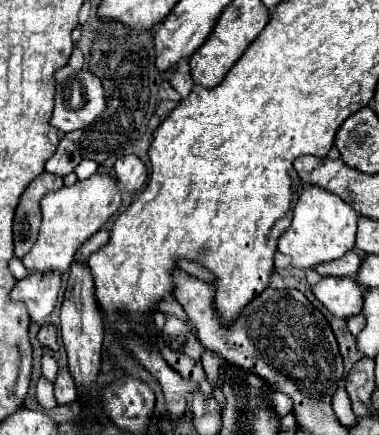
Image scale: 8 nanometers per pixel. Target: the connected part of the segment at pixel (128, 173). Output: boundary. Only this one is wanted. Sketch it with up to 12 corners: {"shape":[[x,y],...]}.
{"shape":[[125,155],[115,163],[115,177],[129,193],[147,183],[147,167]]}

